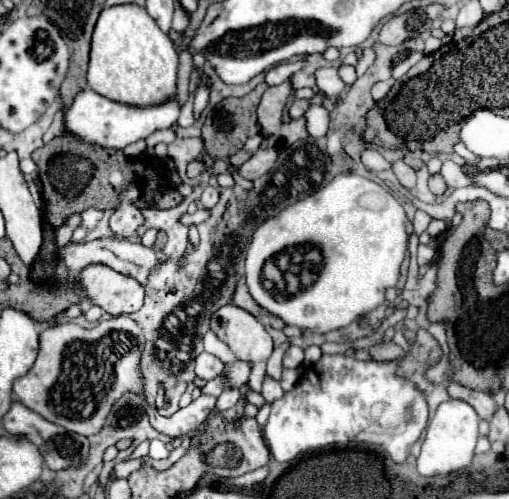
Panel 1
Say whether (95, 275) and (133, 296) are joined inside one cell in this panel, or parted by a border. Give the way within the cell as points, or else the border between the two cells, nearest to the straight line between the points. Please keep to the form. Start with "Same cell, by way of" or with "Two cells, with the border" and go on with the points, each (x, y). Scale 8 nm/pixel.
Same cell, by way of (116, 286)

